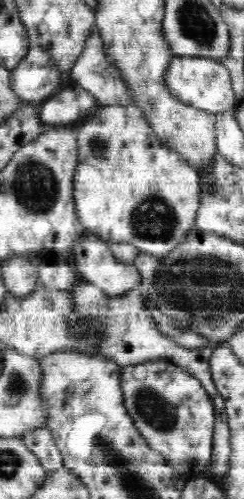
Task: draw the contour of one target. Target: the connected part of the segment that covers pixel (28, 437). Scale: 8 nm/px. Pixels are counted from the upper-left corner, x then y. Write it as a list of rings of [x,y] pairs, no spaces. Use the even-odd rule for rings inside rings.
[[[37,427],[29,433],[25,433],[21,439],[41,462],[41,466],[47,470],[47,475],[64,467],[63,456],[46,427]]]

